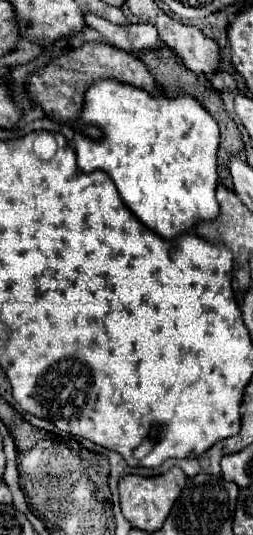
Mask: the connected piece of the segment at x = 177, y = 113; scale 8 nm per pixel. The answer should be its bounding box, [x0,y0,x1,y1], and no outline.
[73,80,221,240]

